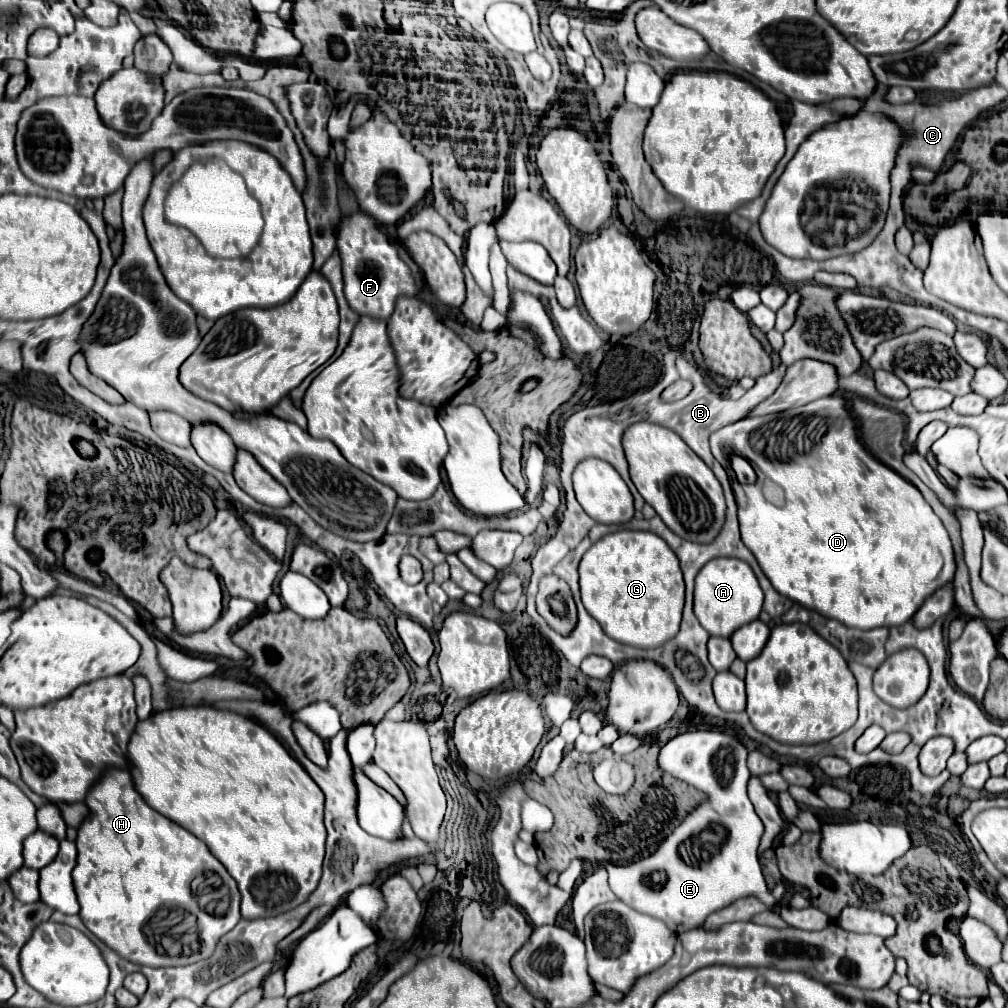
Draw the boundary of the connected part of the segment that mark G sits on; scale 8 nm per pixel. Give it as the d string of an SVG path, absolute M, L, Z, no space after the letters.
M620 530L592 544L580 562L580 592L588 614L620 644L656 648L680 630L684 576L676 554L654 532Z

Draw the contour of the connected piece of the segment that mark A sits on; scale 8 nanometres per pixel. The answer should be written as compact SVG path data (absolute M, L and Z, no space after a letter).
M714 558L696 576L694 614L710 636L730 638L740 626L756 620L764 604L764 592L752 568L738 558Z

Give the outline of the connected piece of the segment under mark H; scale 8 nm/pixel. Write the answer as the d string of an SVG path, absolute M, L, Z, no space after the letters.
M104 770L104 778L100 778L100 782L96 782L96 786L92 786L92 790L88 790L88 798L84 800L88 806L88 816L82 822L82 826L78 828L78 860L76 860L76 868L72 872L74 878L74 888L78 894L78 902L80 902L80 918L86 924L86 928L98 936L108 948L112 948L114 952L118 952L122 958L142 964L142 966L152 966L152 968L160 968L160 966L186 966L198 960L208 958L218 940L228 934L238 922L240 922L240 892L236 888L236 882L232 880L232 876L226 872L226 868L212 856L212 852L206 848L206 844L202 840L198 840L194 834L190 834L188 830L184 830L180 824L172 822L170 818L162 816L160 812L156 812L154 808L150 808L144 798L138 794L138 790L134 788L134 780L130 776L130 770Z

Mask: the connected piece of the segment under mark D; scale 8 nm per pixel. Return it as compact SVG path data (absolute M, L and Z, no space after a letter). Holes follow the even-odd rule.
M826 396L820 400L814 400L806 406L802 406L802 412L798 410L786 410L786 412L778 412L778 414L768 414L768 416L760 416L760 418L744 418L738 420L734 424L728 424L720 430L716 430L710 436L710 446L712 446L712 454L714 458L726 468L726 472L730 474L730 458L732 454L740 454L744 456L754 472L758 474L758 480L754 484L738 484L734 482L734 494L736 494L736 502L738 502L738 520L740 520L740 532L742 532L742 542L748 546L748 550L756 556L760 568L764 568L764 574L768 576L768 580L772 582L772 586L786 598L820 612L822 616L834 618L846 626L852 628L890 628L890 626L900 626L904 622L908 622L912 618L912 614L922 606L922 602L932 596L936 590L944 588L946 584L950 584L954 580L956 574L956 560L954 560L954 548L952 548L952 540L948 530L944 528L942 520L934 514L934 510L926 504L924 496L904 478L900 478L900 474L888 470L888 466L884 466L882 462L878 462L872 454L866 452L866 448L858 442L856 438L856 430L854 430L854 420L846 410L846 400L842 396ZM766 480L774 480L774 484L782 486L784 490L784 506L774 506L770 504L764 494L764 482Z

